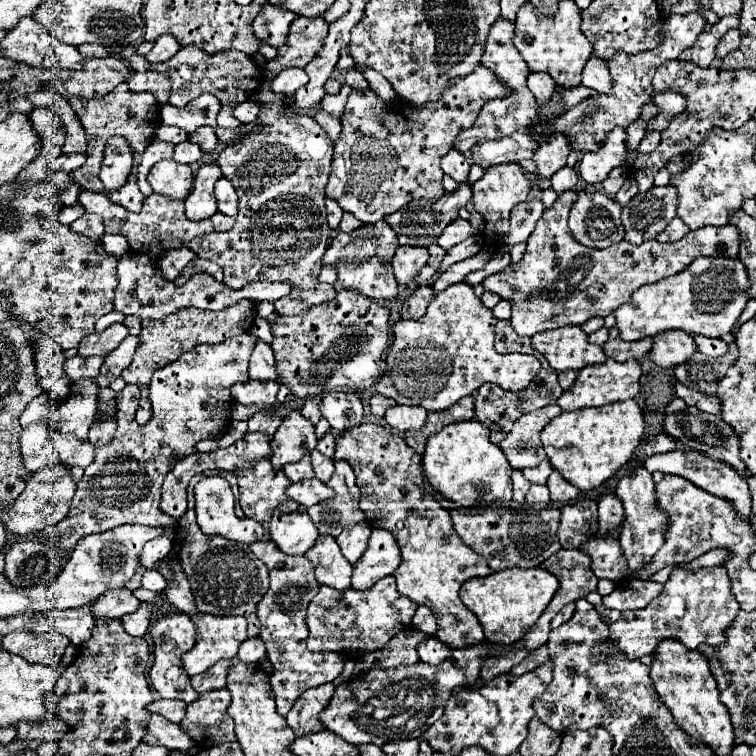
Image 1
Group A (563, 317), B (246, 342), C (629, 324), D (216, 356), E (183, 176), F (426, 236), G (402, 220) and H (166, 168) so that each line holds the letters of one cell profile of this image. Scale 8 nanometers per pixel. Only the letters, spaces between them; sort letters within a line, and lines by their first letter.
A
B D
C
E H
F G

